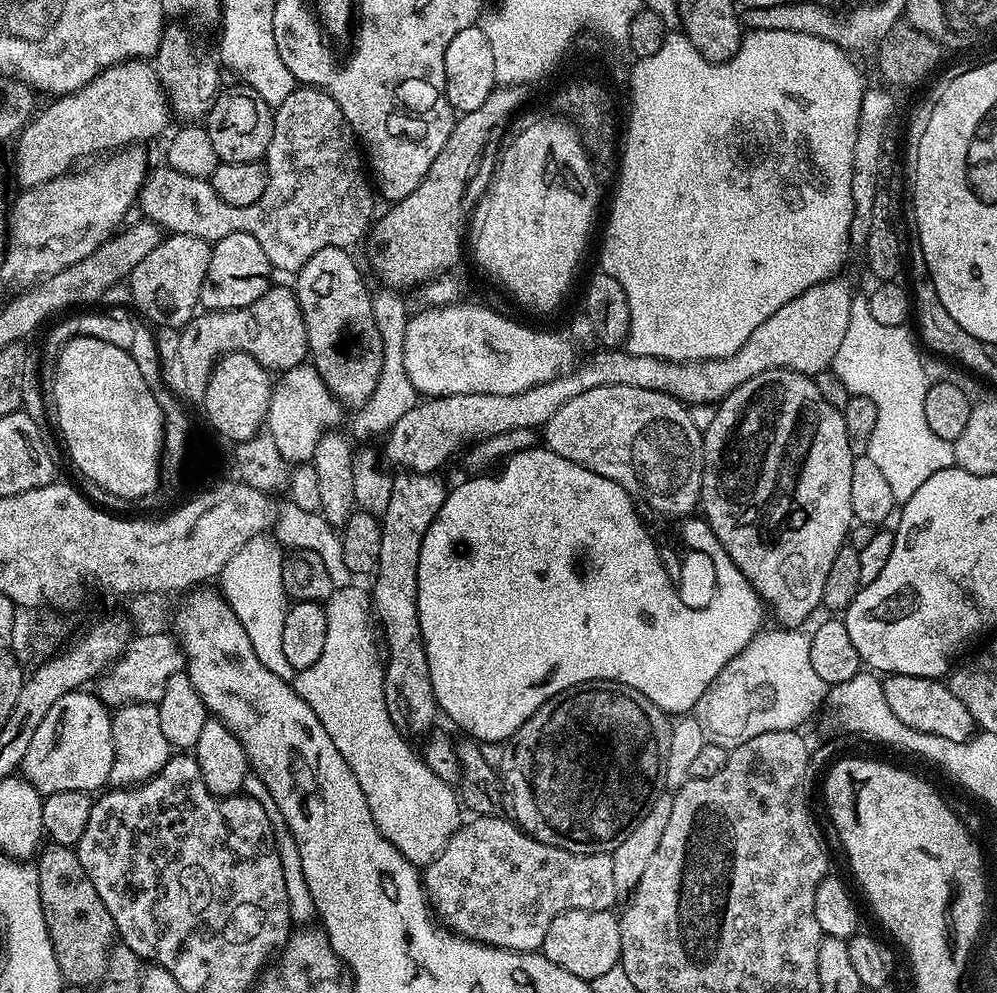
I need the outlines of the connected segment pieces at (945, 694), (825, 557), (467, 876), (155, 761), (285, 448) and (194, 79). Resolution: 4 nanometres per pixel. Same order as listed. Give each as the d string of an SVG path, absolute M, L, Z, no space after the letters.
M888 674L883 677L882 683L886 694L886 706L890 706L890 710L894 710L894 718L906 722L906 726L926 734L950 738L950 742L966 742L972 739L974 721L970 710L948 689L943 679L931 680L906 674Z
M771 368L750 378L750 382L742 382L742 386L738 386L729 396L719 401L714 414L714 422L710 422L710 426L703 429L703 434L704 469L702 470L699 507L702 512L704 508L704 516L708 519L707 527L712 528L714 534L718 534L718 542L722 542L726 554L730 554L734 566L738 566L738 570L742 570L742 574L748 579L750 586L754 586L760 599L770 609L771 615L772 612L776 615L777 625L786 628L800 628L803 620L815 608L821 607L820 599L822 598L822 586L826 586L826 573L830 571L830 566L833 564L838 550L845 547L854 523L850 506L850 474L854 457L846 434L843 411L830 406L830 402L826 402L826 398L822 398L822 394L818 394L818 386L813 377L785 368Z
M473 815L471 819L469 824L468 821L461 823L444 849L422 872L429 905L437 921L449 932L508 952L535 952L543 949L546 930L550 930L550 922L554 922L558 914L568 910L606 912L618 900L611 855L574 854L558 846L543 844L523 832L511 819L504 820L503 815Z
M125 704L117 709L112 715L111 737L114 738L114 760L108 775L111 787L135 787L147 783L172 755L172 747L166 742L154 704Z
M311 363L299 364L283 373L275 381L272 397L268 403L267 435L274 438L274 446L278 446L278 454L295 466L311 461L314 450L324 433L335 429L340 420L342 405L326 386L326 382L316 373Z
M184 22L165 23L162 42L158 42L158 50L154 57L154 67L156 77L160 80L160 85L164 87L165 96L168 97L171 115L181 116L184 119L181 121L192 122L197 118L207 117L212 103L220 95L222 68L217 57L213 53L213 57L208 53L207 46L187 26L189 27Z

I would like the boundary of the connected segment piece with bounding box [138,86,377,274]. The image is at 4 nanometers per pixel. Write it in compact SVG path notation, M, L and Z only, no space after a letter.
M298 86L292 91L290 98L286 98L286 102L276 107L272 114L271 160L266 190L262 198L254 202L254 206L230 206L222 202L214 194L211 179L190 178L190 174L178 174L178 170L167 166L153 167L144 180L144 185L140 187L139 215L145 221L152 221L165 233L190 234L194 238L202 238L209 242L221 240L226 238L226 234L235 232L251 234L262 246L266 258L277 273L299 272L305 262L326 246L351 249L352 244L358 243L359 240L361 243L365 239L377 211L377 197L374 195L374 188L370 183L361 149L358 147L358 137L346 122L338 102L334 102L329 92L323 88Z

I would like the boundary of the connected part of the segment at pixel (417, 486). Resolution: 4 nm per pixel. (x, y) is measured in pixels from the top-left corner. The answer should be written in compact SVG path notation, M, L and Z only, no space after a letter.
M432 474L404 475L408 476L391 477L392 497L380 520L382 550L378 550L378 566L374 573L376 581L370 584L370 608L378 621L383 647L384 644L388 647L384 664L384 697L390 718L401 730L409 728L412 732L424 734L435 725L432 723L438 717L438 705L432 693L430 666L416 605L418 558L422 538L426 530L430 530L430 522L434 522L442 506L446 487Z

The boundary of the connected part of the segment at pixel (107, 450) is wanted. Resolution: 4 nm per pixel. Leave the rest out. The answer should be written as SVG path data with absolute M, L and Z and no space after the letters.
M79 336L66 342L56 359L54 371L56 377L52 380L52 392L50 388L54 424L60 427L60 436L68 447L73 466L88 479L87 483L129 502L155 491L162 469L163 414L129 349L110 346L110 342L102 342L98 338Z

